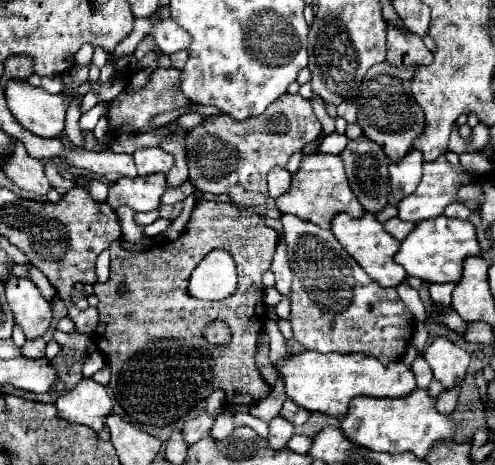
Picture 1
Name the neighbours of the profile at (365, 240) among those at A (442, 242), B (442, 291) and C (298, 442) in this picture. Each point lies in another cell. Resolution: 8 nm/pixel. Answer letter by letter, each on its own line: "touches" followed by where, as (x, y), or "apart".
A: touches (397, 262)
B: apart
C: apart

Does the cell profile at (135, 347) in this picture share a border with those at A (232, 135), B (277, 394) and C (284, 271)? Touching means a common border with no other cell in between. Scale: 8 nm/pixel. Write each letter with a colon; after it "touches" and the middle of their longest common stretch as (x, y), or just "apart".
A: touches (241, 206)
B: touches (263, 398)
C: touches (273, 251)

